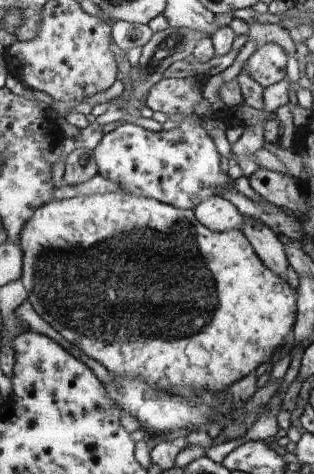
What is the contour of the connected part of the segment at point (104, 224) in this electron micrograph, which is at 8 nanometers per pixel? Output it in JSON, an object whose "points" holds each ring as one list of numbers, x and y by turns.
{"points":[[103,193,78,195,69,199,51,200,37,208,34,216,26,223,20,238,24,251,23,278,29,292,29,302,41,316,61,336,82,350,88,357,100,362,111,375,118,377,138,377,162,390,172,390,188,396,190,392,202,395,218,395,234,383,246,378,254,370,272,360,273,354,284,343,284,338,292,333,298,312,298,290,296,284,277,275,254,250,250,239,242,229,215,231,198,220,195,209,181,209,173,204,131,195,130,193]]}

